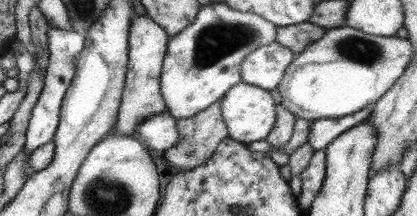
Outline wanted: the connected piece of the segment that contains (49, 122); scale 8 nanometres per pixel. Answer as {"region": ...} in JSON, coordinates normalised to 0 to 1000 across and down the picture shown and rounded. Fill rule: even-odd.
{"region":[[[118,125],[110,139],[110,222],[118,241],[118,296],[103,352],[103,398],[72,519],[72,551],[58,630],[58,681],[53,704],[60,704],[60,727],[70,731],[74,704],[86,685],[125,657],[139,579],[139,528],[144,514],[144,472],[156,435],[156,417],[165,398],[170,366],[177,356],[180,259],[199,222],[201,148],[146,139],[139,130]]]}

